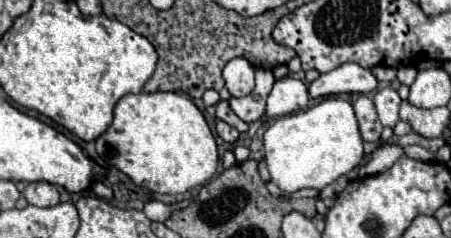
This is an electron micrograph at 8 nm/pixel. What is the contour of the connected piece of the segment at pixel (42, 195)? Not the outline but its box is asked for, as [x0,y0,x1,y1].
[23,183,59,207]

